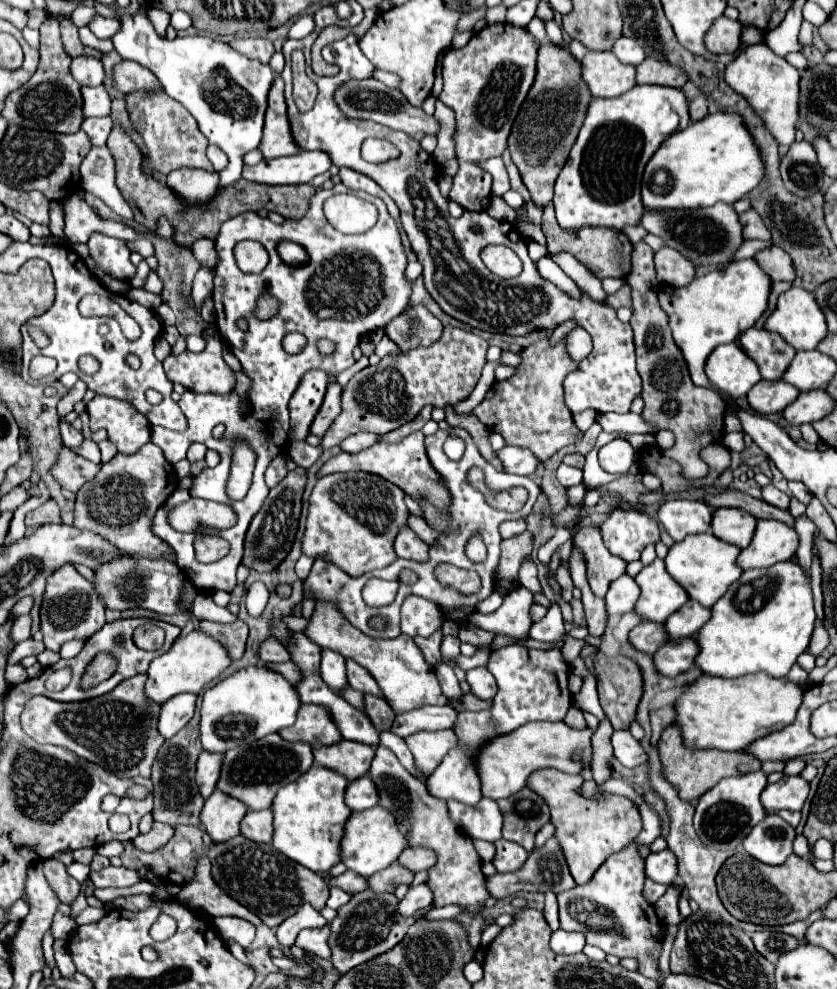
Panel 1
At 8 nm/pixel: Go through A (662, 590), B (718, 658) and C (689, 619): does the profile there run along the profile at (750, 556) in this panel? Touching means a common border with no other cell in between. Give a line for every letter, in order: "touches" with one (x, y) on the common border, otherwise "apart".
A: apart
B: touches (768, 565)
C: apart

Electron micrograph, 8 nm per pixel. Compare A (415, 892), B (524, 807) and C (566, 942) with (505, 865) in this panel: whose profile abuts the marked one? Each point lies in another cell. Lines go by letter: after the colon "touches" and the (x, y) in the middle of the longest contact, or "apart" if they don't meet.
A: apart
B: touches (516, 843)
C: apart

